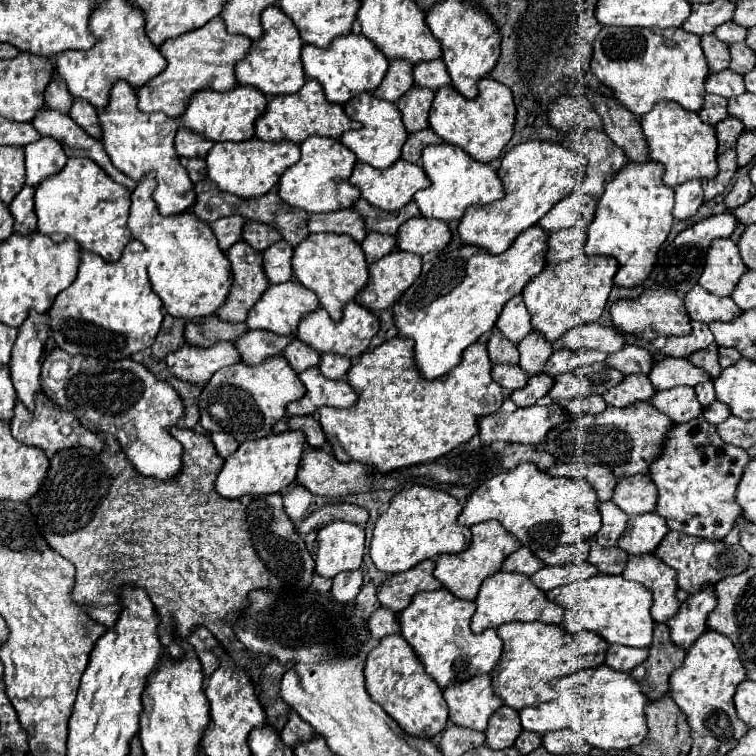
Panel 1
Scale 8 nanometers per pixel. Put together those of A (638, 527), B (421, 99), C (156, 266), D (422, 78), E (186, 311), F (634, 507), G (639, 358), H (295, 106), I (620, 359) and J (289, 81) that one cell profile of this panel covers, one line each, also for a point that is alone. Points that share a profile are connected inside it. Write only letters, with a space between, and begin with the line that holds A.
A
B
C E
D
F
G I
H
J

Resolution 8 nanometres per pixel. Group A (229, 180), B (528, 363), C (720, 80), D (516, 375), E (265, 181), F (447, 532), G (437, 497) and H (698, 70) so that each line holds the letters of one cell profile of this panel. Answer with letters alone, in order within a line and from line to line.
A E
B
C
D
F G
H

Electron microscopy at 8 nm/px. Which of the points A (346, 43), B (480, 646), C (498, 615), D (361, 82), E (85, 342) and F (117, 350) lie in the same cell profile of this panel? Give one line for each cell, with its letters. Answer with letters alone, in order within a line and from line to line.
A D
B
C
E F

